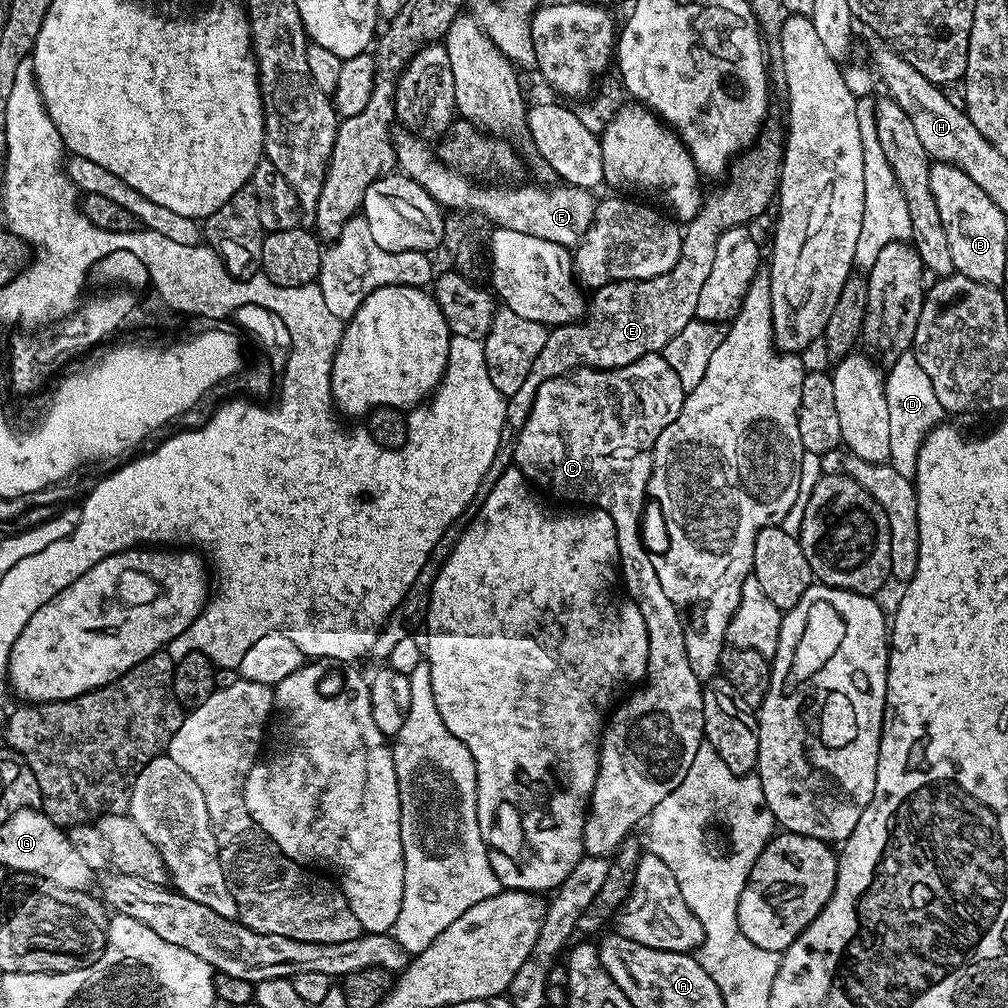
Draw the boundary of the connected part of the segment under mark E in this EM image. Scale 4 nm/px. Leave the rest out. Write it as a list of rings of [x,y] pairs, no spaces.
[[[769,123],[756,137],[755,145],[751,151],[727,173],[728,185],[718,189],[717,192],[710,193],[709,196],[707,193],[703,197],[699,212],[696,213],[694,219],[687,221],[686,227],[683,229],[681,257],[678,258],[678,262],[672,270],[660,277],[617,283],[614,288],[616,297],[613,300],[604,300],[605,293],[603,291],[593,291],[590,296],[590,311],[583,317],[582,322],[557,324],[549,331],[546,346],[542,346],[538,358],[534,358],[534,366],[530,366],[530,374],[526,374],[526,382],[522,382],[518,394],[507,397],[506,432],[509,437],[515,438],[522,430],[532,409],[538,386],[542,386],[542,382],[552,380],[555,376],[567,376],[568,373],[575,372],[579,367],[601,370],[621,368],[622,366],[630,366],[630,362],[638,362],[638,358],[646,358],[646,354],[663,353],[667,343],[676,334],[681,333],[687,323],[696,319],[698,294],[702,294],[702,286],[706,286],[706,278],[710,278],[710,270],[714,270],[714,254],[720,235],[731,228],[751,225],[751,220],[758,219],[771,204],[773,207],[774,201],[777,199],[780,186],[780,166],[784,160],[786,132],[781,125],[779,128],[778,125],[771,124]]]

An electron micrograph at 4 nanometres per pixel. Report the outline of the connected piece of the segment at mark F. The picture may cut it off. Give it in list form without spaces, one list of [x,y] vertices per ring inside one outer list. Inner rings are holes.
[[[396,130],[391,133],[393,150],[399,171],[431,194],[441,209],[461,208],[464,212],[477,212],[498,228],[518,230],[518,234],[532,234],[546,242],[561,244],[571,249],[580,243],[595,217],[597,197],[589,189],[559,186],[553,192],[543,192],[528,184],[525,188],[475,188],[463,171],[457,170],[438,159],[427,139],[415,132]]]

